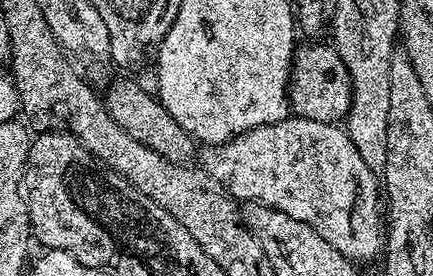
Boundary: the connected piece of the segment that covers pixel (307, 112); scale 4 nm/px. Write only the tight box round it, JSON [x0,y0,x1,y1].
[290,41,352,124]

